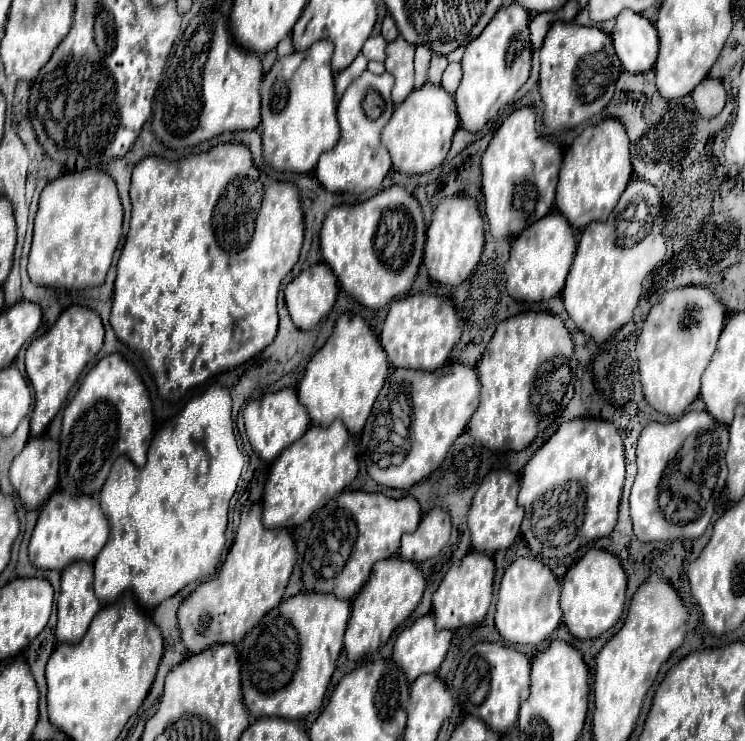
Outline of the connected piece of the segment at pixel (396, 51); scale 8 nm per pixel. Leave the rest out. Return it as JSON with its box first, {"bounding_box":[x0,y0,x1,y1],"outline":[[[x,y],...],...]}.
{"bounding_box":[385,36,415,104],"outline":[[[403,36],[387,44],[385,68],[395,76],[395,86],[393,86],[395,104],[401,104],[413,92],[413,78],[415,78],[413,56],[415,56],[415,44],[409,44]]]}

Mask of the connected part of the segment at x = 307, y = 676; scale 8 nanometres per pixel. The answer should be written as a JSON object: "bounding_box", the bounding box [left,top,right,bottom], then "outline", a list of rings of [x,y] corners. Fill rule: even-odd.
{"bounding_box":[241,592,351,720],"outline":[[[301,592],[273,608],[241,642],[241,690],[251,716],[299,720],[323,706],[351,606],[333,594]]]}

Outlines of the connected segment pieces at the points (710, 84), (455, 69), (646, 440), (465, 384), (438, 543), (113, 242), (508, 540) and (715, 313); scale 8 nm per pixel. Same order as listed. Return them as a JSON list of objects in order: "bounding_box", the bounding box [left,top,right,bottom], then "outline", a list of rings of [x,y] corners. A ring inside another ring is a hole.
[{"bounding_box":[693,78,725,118],"outline":[[[705,78],[695,90],[693,90],[693,100],[697,106],[697,112],[703,118],[713,118],[717,116],[723,106],[725,106],[725,90],[721,80],[715,78]]]},{"bounding_box":[441,62,461,94],"outline":[[[451,62],[451,64],[445,68],[445,72],[443,72],[443,82],[441,82],[441,86],[443,86],[449,94],[455,94],[459,82],[461,82],[461,66]]]},{"bounding_box":[631,410,727,542],"outline":[[[689,410],[685,412],[679,420],[669,422],[669,424],[659,424],[659,422],[651,422],[643,428],[639,442],[637,442],[637,478],[631,490],[631,518],[633,518],[633,534],[641,540],[641,542],[659,542],[659,540],[677,540],[677,538],[699,538],[705,528],[709,526],[709,520],[713,516],[713,508],[709,506],[705,508],[705,512],[701,514],[701,518],[693,520],[693,524],[685,524],[685,528],[677,528],[677,524],[669,524],[669,520],[665,520],[665,514],[661,508],[657,508],[657,480],[661,480],[663,472],[665,472],[665,464],[669,464],[669,460],[673,460],[673,456],[677,456],[677,452],[681,450],[681,444],[687,440],[687,436],[697,434],[697,432],[717,432],[719,444],[721,444],[721,452],[727,450],[727,428],[717,424],[705,410],[703,412],[695,412]]]},{"bounding_box":[367,362,479,488],"outline":[[[447,362],[435,372],[405,372],[409,380],[409,404],[413,404],[413,424],[409,424],[409,452],[397,468],[385,468],[385,472],[373,472],[373,464],[367,464],[369,476],[389,488],[411,488],[435,472],[445,460],[451,444],[465,432],[465,426],[479,404],[479,378],[477,370],[465,364]]]},{"bounding_box":[399,508,451,562],"outline":[[[433,508],[427,516],[423,516],[419,528],[413,534],[405,534],[401,540],[399,556],[401,560],[423,562],[441,552],[451,536],[451,518],[445,510]]]},{"bounding_box":[29,168,123,290],"outline":[[[85,168],[51,180],[39,198],[33,244],[29,252],[29,278],[35,286],[81,290],[101,286],[109,272],[121,238],[123,206],[113,178],[101,170]]]},{"bounding_box":[469,470,525,554],"outline":[[[493,470],[485,476],[481,486],[477,488],[471,510],[469,510],[469,534],[471,534],[471,546],[477,552],[483,554],[495,554],[497,550],[507,550],[515,538],[519,536],[519,526],[525,516],[525,510],[517,504],[519,494],[519,476],[509,470]]]},{"bounding_box":[637,286,727,418],"outline":[[[687,286],[687,288],[669,290],[661,296],[661,302],[651,308],[651,312],[643,324],[643,332],[637,340],[643,396],[651,408],[655,408],[661,414],[677,418],[699,396],[699,380],[715,352],[719,334],[725,326],[725,318],[727,318],[727,312],[725,312],[723,304],[705,286]]]}]

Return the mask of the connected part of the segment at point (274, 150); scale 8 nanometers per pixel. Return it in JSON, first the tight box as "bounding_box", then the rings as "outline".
{"bounding_box":[261,40,339,172],"outline":[[[329,40],[315,42],[305,52],[293,52],[279,58],[261,84],[261,136],[263,160],[281,172],[313,172],[323,152],[331,150],[339,140],[339,122],[335,118],[335,88],[331,70],[333,44]]]}

